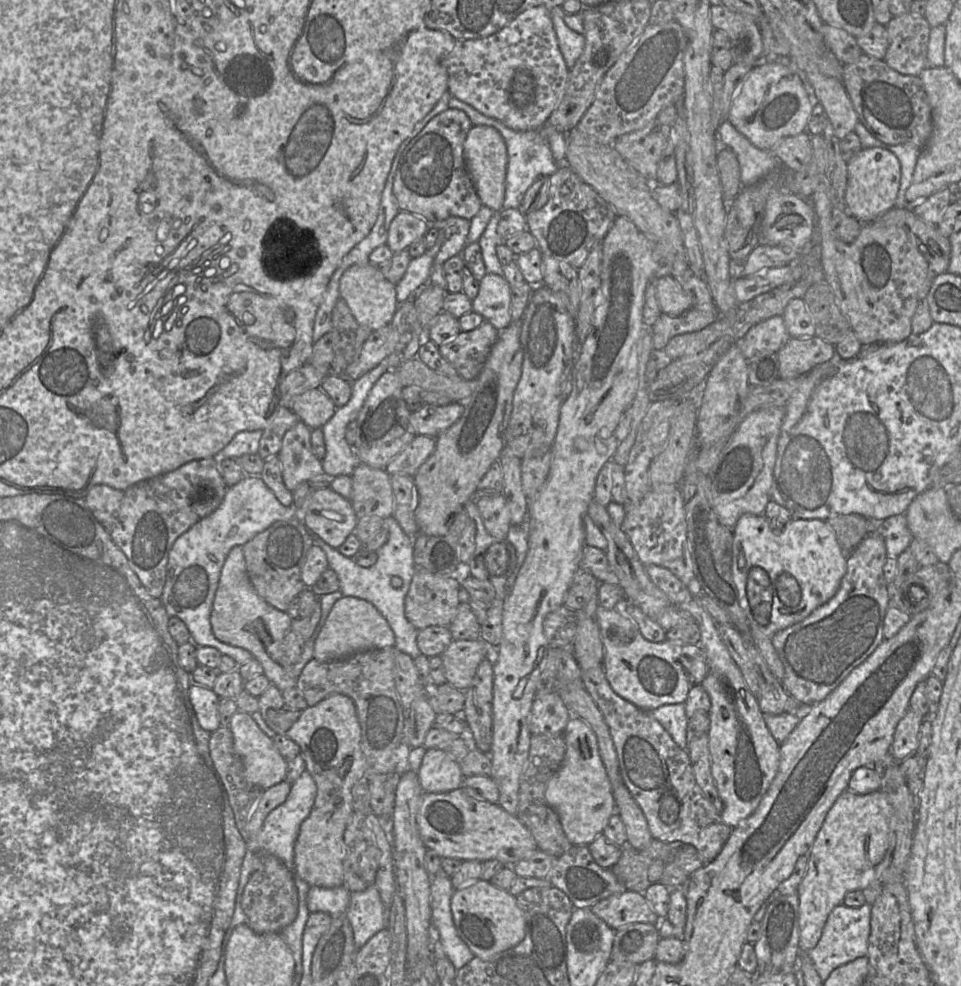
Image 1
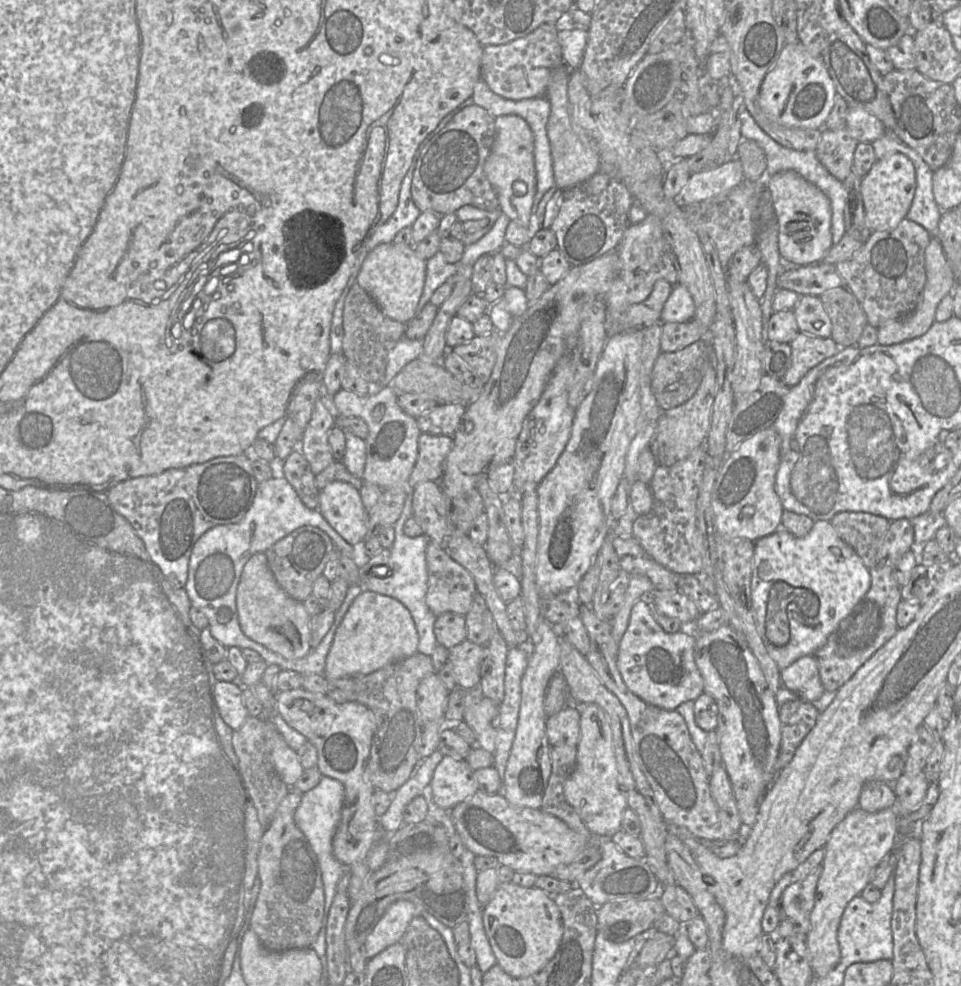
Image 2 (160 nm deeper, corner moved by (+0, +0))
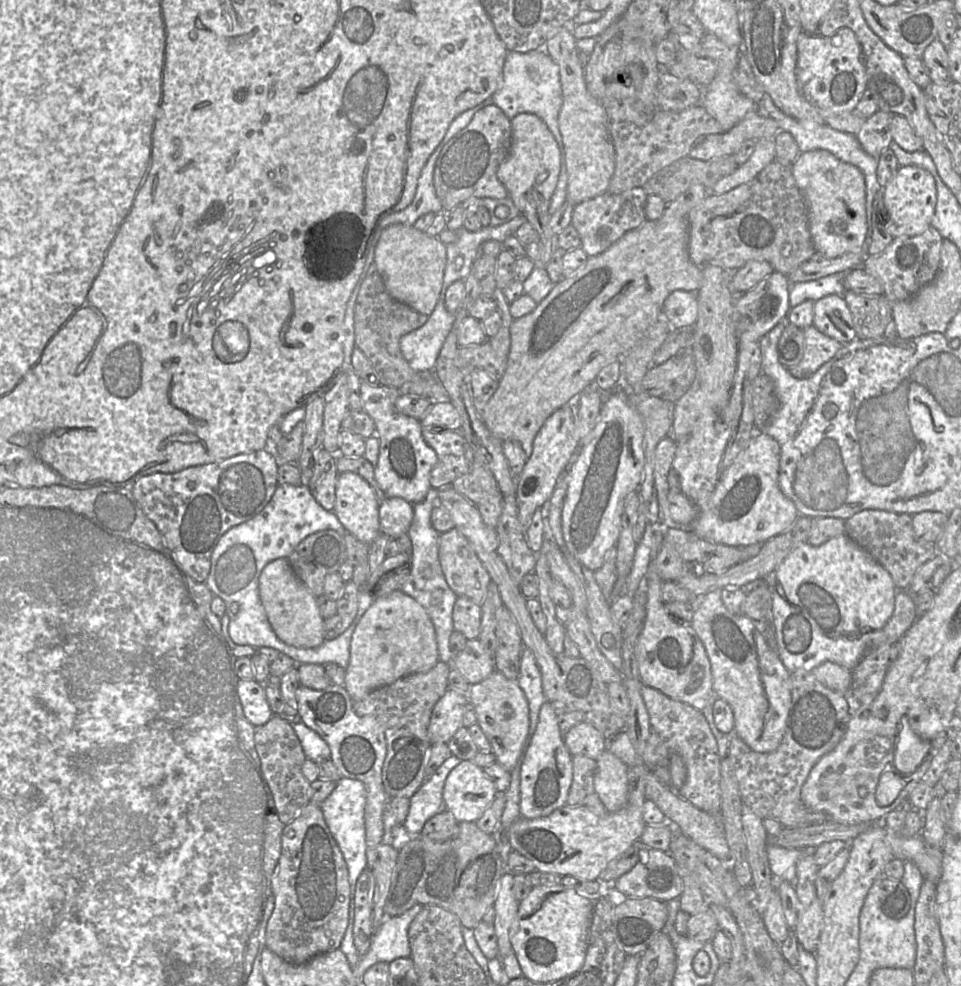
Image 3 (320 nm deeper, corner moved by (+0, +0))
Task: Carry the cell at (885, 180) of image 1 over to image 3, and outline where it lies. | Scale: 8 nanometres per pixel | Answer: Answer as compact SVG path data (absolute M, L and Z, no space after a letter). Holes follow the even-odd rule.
M900 166L895 176L881 188L882 202L889 220L885 230L893 237L918 236L931 227L931 220L937 202L934 177L926 170L916 166Z

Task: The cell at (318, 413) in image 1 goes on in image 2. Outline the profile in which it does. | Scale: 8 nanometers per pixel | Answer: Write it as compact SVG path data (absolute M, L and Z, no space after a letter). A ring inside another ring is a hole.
M386 385L383 386L378 392L375 393L369 393L365 396L359 396L353 392L350 392L348 390L343 390L341 389L340 391L338 391L334 396L332 396L332 401L336 407L337 410L337 417L338 416L353 416L353 417L359 417L361 418L368 426L368 436L365 439L366 442L366 463L365 463L365 468L364 468L364 473L362 476L362 480L364 482L368 482L368 483L372 483L377 485L378 487L380 487L382 490L383 489L390 489L390 488L402 488L406 491L406 495L408 493L408 490L410 490L410 486L409 486L409 477L410 474L414 468L414 465L416 463L417 457L418 457L418 438L419 435L421 433L416 419L413 418L412 416L406 414L398 405L397 402L397 397L398 397L397 391L392 387L392 385Z

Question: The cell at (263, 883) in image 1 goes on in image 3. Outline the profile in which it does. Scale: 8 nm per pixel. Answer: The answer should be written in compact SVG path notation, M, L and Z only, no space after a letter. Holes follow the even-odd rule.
M309 802L282 833L281 855L270 881L274 907L266 925L266 947L292 964L339 949L349 926L350 892L358 878L350 875L322 810Z

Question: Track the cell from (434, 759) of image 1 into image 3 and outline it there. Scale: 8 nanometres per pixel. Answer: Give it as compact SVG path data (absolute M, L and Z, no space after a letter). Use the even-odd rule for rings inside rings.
M461 760L443 787L444 807L458 821L475 823L494 801L497 790L483 768Z

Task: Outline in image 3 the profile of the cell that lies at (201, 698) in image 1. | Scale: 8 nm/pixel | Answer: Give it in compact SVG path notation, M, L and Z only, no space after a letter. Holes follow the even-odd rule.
M239 679L236 695L245 717L255 727L265 724L273 717L274 712L268 703L264 685L255 679Z

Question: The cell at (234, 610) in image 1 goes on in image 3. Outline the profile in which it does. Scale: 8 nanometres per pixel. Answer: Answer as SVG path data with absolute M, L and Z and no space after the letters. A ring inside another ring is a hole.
M287 558L269 562L259 578L259 596L267 618L277 637L297 648L314 648L324 639L324 618L317 597L298 578Z

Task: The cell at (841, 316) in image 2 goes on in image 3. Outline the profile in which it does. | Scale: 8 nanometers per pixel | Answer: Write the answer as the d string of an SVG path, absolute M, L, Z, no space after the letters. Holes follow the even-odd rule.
M845 292L843 296L852 315L856 339L880 337L893 322L893 303L883 295Z

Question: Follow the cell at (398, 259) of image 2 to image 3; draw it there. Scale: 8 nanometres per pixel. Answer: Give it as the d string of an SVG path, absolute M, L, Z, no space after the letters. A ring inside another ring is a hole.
M401 223L389 225L375 245L374 264L389 294L427 316L432 314L438 303L446 262L447 247L444 243L437 237Z

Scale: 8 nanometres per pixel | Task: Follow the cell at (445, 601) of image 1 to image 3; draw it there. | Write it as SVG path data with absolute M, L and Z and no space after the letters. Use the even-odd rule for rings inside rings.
M453 528L446 533L440 534L438 544L439 561L449 587L458 597L465 596L475 604L481 605L486 598L488 587L492 581L469 540Z

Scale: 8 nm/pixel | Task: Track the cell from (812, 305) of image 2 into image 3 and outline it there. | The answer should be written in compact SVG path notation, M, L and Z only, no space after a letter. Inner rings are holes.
M843 294L828 295L815 301L813 325L842 344L856 339L852 315Z

